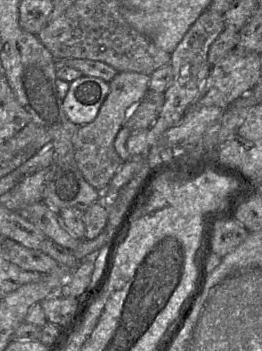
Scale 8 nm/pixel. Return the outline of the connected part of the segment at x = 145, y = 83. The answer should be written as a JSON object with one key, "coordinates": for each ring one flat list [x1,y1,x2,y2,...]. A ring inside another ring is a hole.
{"coordinates":[[123,71,109,83,110,91,95,120,80,126,74,137,75,158,84,179,97,191,105,191,123,161,114,148,114,140,130,111,149,90,150,75]]}

